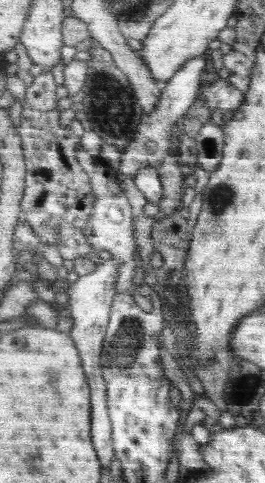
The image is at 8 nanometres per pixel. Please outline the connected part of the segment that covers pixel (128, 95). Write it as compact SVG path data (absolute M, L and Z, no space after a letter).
M94 38L94 45L88 49L92 59L90 59L90 73L88 83L83 89L84 101L82 107L89 119L93 130L97 131L108 145L116 145L123 153L138 135L140 125L145 119L146 111L130 81L130 75L124 73L111 51Z

